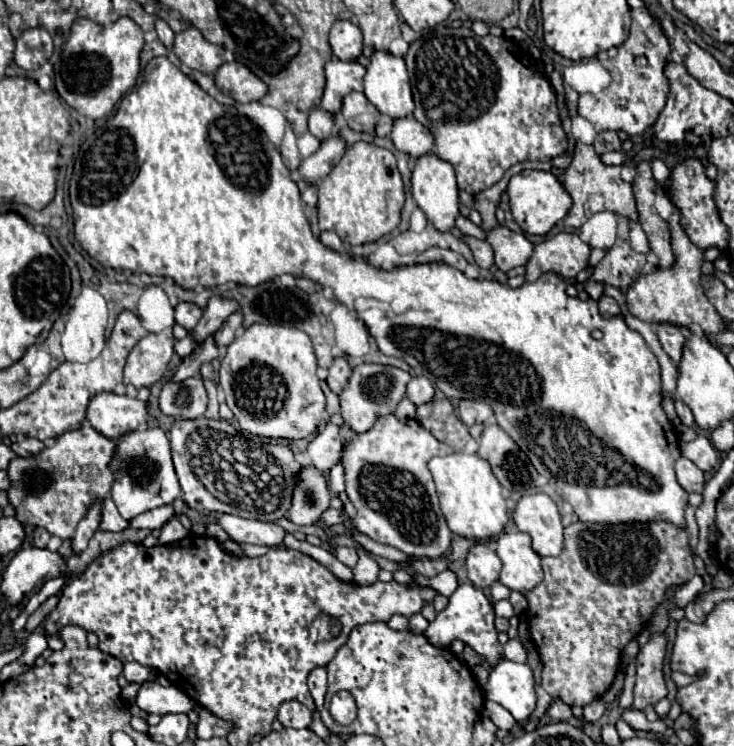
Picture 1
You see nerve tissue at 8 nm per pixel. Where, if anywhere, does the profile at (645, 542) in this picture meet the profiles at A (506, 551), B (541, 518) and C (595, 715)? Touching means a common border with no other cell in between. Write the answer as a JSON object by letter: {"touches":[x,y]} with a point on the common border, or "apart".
{"A":{"touches":[542,578]},"B":{"touches":[562,547]},"C":{"touches":[591,701]}}

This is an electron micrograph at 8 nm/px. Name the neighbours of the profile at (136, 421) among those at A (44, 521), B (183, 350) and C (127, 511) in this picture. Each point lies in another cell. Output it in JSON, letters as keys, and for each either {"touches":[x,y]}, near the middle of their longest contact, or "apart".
{"A":{"touches":[99,431]},"B":"apart","C":{"touches":[132,431]}}

